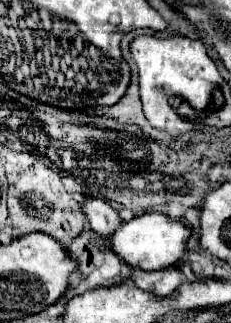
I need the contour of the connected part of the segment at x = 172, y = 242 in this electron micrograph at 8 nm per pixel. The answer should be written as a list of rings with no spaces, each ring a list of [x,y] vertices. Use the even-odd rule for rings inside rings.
[[[147,212],[143,216],[131,218],[129,222],[121,222],[119,228],[107,240],[107,248],[133,268],[161,270],[161,268],[179,264],[185,252],[185,242],[189,238],[189,232],[191,228],[183,220],[169,218],[161,212]]]

